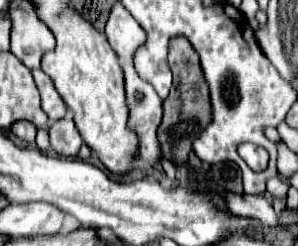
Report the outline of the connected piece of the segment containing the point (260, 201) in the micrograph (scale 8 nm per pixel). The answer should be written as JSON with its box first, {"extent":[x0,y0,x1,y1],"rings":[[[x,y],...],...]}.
{"extent":[227,194,277,226],"rings":[[[227,194],[227,208],[241,218],[257,218],[257,222],[265,222],[265,226],[277,226],[277,212],[265,196]]]}

